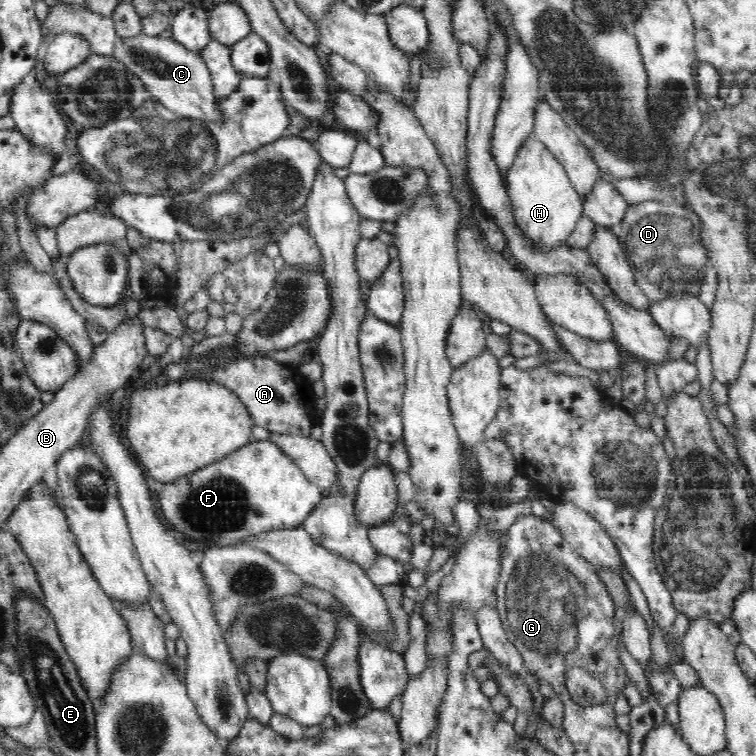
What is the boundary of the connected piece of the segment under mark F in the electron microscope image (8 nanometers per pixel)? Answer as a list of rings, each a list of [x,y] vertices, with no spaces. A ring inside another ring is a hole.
[[[256,440],[211,465],[177,478],[176,482],[160,485],[158,504],[162,510],[162,518],[172,528],[174,516],[178,512],[182,516],[178,520],[194,528],[188,532],[188,536],[200,540],[204,546],[236,546],[247,542],[248,538],[255,537],[256,534],[266,534],[270,530],[294,529],[306,520],[323,497],[323,490],[311,483],[275,444],[271,444],[269,440]]]

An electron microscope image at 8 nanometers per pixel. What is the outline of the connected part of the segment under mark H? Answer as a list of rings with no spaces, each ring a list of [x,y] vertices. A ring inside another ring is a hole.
[[[532,136],[524,140],[505,176],[506,189],[513,208],[516,226],[537,248],[552,250],[566,245],[568,236],[583,217],[583,201],[570,183],[562,164],[547,147]]]

